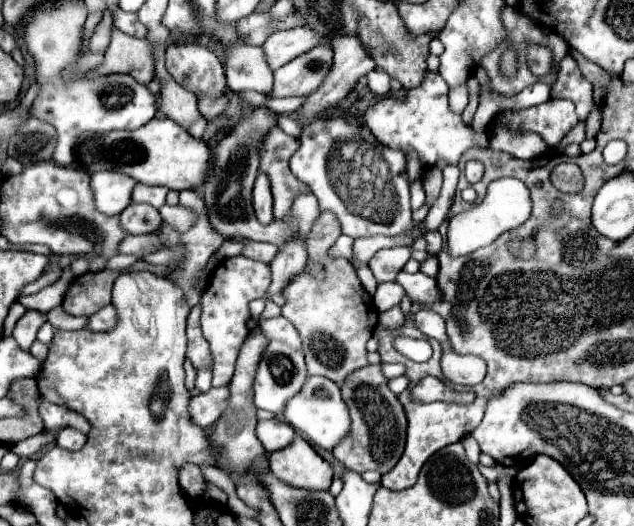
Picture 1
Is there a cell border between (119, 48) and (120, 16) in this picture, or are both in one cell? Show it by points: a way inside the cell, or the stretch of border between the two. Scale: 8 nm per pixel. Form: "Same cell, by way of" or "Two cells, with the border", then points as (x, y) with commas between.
Two cells, with the border (112, 23), (115, 24), (115, 26), (118, 29), (120, 29), (120, 31), (123, 31), (124, 33), (131, 35), (132, 37), (138, 39), (146, 38)

